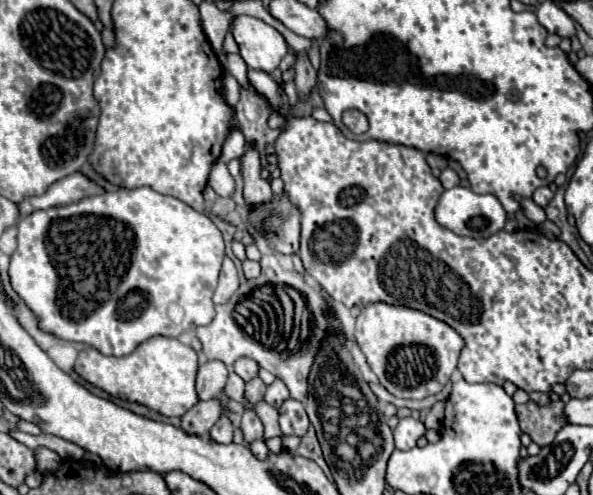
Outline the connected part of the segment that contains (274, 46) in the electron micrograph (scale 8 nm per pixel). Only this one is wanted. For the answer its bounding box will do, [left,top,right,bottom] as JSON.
[234,16,288,74]

